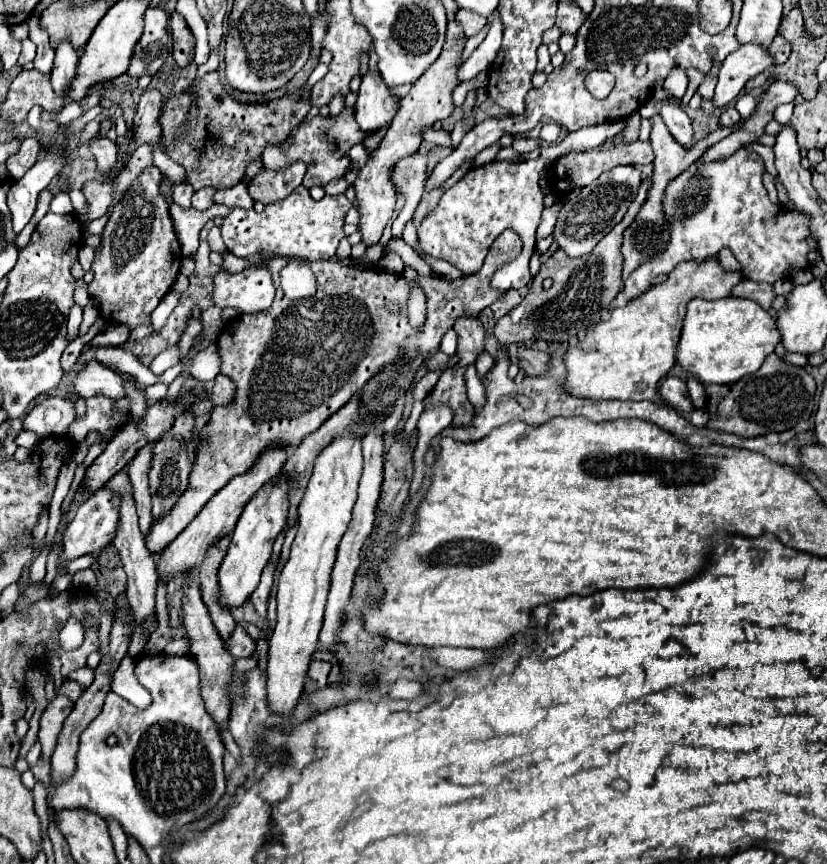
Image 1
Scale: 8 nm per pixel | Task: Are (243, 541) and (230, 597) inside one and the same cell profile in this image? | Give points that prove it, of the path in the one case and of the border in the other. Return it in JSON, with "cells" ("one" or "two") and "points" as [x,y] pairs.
{"cells":"one","points":[[244,588]]}

